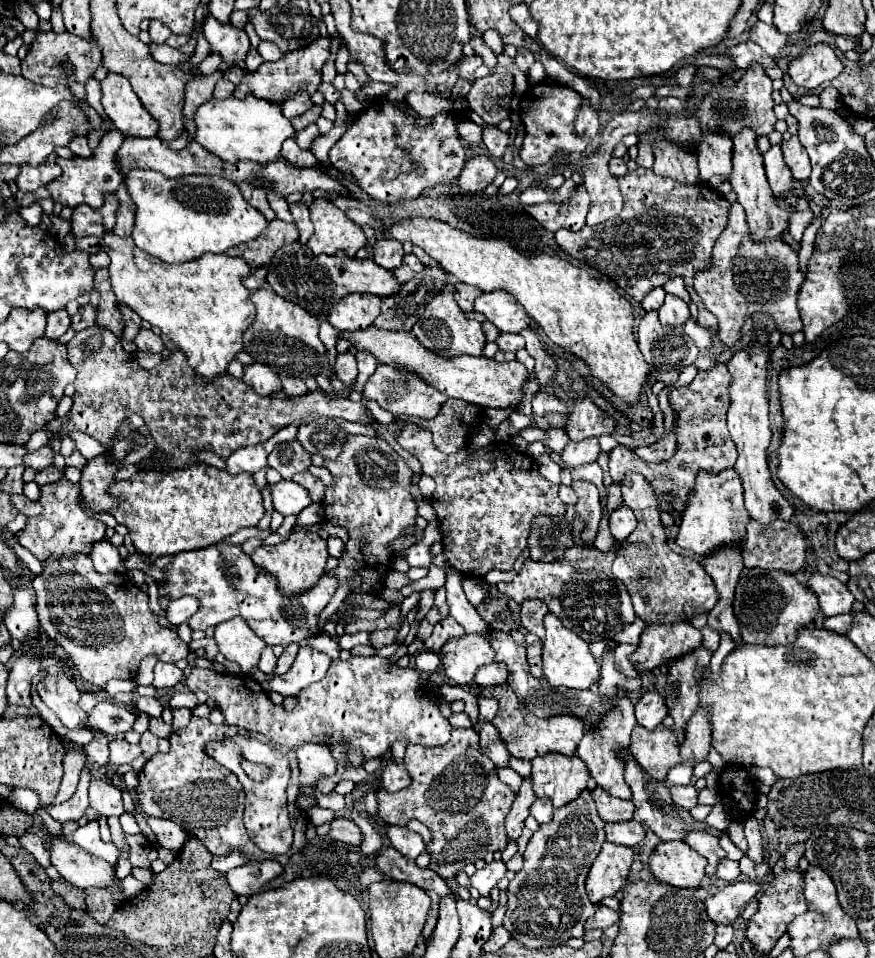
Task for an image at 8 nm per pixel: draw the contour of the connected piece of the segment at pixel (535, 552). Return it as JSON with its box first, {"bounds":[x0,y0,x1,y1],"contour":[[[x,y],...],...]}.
{"bounds":[528,514,576,560],"contour":[[[564,514],[560,518],[536,516],[532,520],[532,534],[528,538],[528,550],[532,560],[560,560],[568,546],[576,546],[576,542],[572,536],[572,524],[566,522]]]}

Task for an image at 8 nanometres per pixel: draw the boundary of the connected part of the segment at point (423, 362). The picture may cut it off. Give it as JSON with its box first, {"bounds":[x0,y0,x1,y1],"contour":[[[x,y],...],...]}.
{"bounds":[338,326,528,408],"contour":[[[370,326],[366,330],[340,332],[338,338],[348,340],[358,352],[366,352],[374,356],[380,364],[388,364],[398,370],[416,374],[420,380],[428,382],[432,388],[440,390],[448,398],[460,398],[488,408],[506,408],[518,404],[522,398],[522,384],[528,378],[524,364],[518,360],[496,362],[494,358],[486,358],[486,356],[472,358],[464,354],[460,358],[438,358],[438,354],[424,350],[424,346],[420,346],[420,342],[416,342],[416,336],[410,332],[394,332],[394,330],[388,332]]]}

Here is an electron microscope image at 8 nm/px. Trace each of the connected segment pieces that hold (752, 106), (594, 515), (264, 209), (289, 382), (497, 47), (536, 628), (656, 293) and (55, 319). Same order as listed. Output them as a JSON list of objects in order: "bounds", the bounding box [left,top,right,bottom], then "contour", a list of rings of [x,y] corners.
[{"bounds":[700,64,776,134],"contour":[[[760,64],[748,66],[746,74],[738,80],[736,88],[722,88],[720,84],[714,84],[712,92],[700,106],[700,128],[702,132],[710,128],[722,128],[722,130],[738,130],[740,126],[748,126],[756,130],[758,134],[770,134],[776,124],[776,114],[772,110],[774,100],[772,100],[772,80],[766,76],[764,68]]]},{"bounds":[572,480,602,544],"contour":[[[576,480],[576,482],[572,482],[572,488],[578,496],[576,512],[580,512],[580,516],[586,522],[586,530],[582,532],[582,540],[588,542],[588,544],[594,544],[594,538],[596,538],[596,532],[598,532],[598,522],[600,522],[600,516],[602,516],[598,490],[588,480]]]},{"bounds":[246,188,276,220],"contour":[[[250,188],[250,194],[248,194],[246,200],[248,200],[250,206],[256,206],[268,220],[276,218],[276,214],[272,212],[272,208],[268,204],[268,198],[264,196],[264,188]]]},{"bounds":[282,376,308,396],"contour":[[[294,376],[282,378],[282,390],[284,390],[286,394],[294,394],[294,396],[302,396],[302,394],[308,392],[304,380],[302,380],[302,378],[294,378]]]},{"bounds":[483,29,503,56],"contour":[[[491,29],[486,31],[483,34],[483,39],[496,56],[503,53],[503,42],[496,30]]]},{"bounds":[520,598,548,640],"contour":[[[528,598],[522,602],[522,610],[520,610],[520,616],[522,616],[522,626],[536,634],[540,640],[544,640],[544,626],[542,626],[542,618],[544,614],[548,612],[546,604],[536,600],[536,598]]]},{"bounds":[640,288,666,310],"contour":[[[656,288],[656,290],[648,292],[640,304],[642,304],[644,310],[658,310],[660,302],[664,302],[664,296],[666,296],[664,288]]]},{"bounds":[46,310,70,338],"contour":[[[56,310],[48,314],[48,324],[46,324],[46,338],[58,338],[70,328],[70,316],[66,310]]]}]

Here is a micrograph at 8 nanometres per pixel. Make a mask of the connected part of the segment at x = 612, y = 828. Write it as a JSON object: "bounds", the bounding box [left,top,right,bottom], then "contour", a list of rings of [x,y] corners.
{"bounds":[604,820,644,846],"contour":[[[632,820],[632,822],[614,822],[614,824],[606,824],[604,826],[606,832],[606,840],[614,842],[614,844],[622,844],[622,846],[636,846],[644,840],[644,826],[640,826],[640,822]]]}

